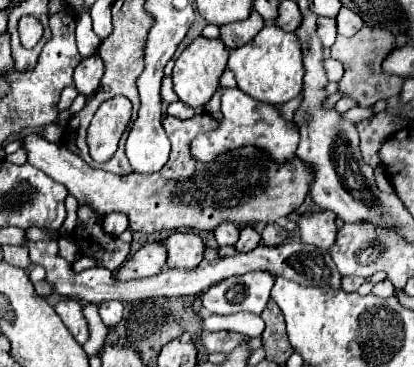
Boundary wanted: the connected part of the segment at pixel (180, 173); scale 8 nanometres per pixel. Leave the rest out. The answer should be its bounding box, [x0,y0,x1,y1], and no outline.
[21,113,311,233]

